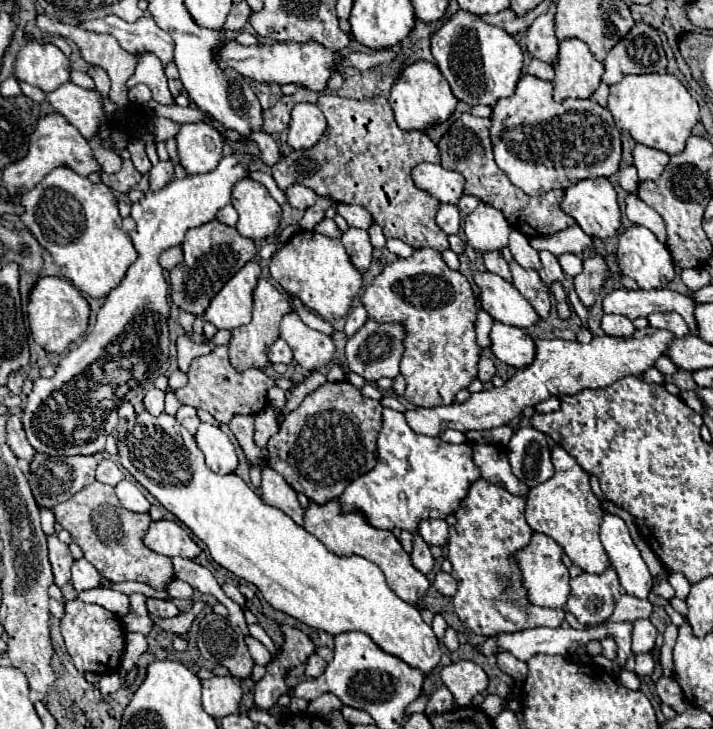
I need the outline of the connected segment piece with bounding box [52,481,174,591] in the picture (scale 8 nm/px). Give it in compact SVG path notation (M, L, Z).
M94 481L72 499L58 503L52 511L56 521L72 535L74 543L84 551L84 557L100 571L104 579L114 583L140 581L156 591L164 591L174 579L170 557L158 555L142 543L142 535L152 523L150 515L124 509L114 493L114 487Z

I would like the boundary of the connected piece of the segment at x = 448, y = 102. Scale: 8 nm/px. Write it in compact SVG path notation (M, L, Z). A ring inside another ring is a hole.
M416 61L408 65L390 91L390 105L400 129L428 129L430 125L444 123L458 105L458 99L450 91L448 81L442 77L440 69L430 61Z

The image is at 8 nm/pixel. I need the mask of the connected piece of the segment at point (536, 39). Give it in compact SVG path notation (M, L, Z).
M542 13L526 31L528 53L540 61L554 63L558 57L558 39L554 35L554 13Z

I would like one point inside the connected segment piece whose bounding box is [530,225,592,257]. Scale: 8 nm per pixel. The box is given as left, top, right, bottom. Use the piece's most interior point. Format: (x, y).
(572, 240)

